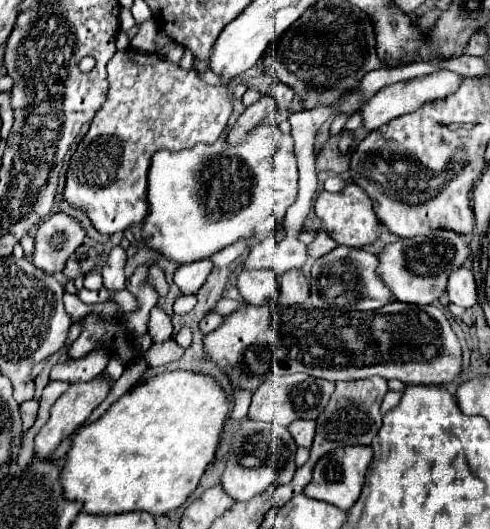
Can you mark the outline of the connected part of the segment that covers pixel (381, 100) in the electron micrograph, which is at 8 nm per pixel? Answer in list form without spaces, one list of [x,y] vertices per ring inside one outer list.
[[[441,70],[441,72],[433,72],[433,74],[425,74],[419,78],[411,78],[405,82],[397,82],[397,84],[389,84],[385,88],[381,88],[369,102],[365,102],[359,110],[361,118],[363,118],[363,128],[367,132],[377,130],[379,126],[387,124],[393,118],[399,118],[415,108],[419,108],[419,104],[429,102],[429,100],[439,100],[445,98],[447,94],[451,94],[451,90],[455,90],[461,82],[461,76],[457,72],[449,72],[449,70]]]

